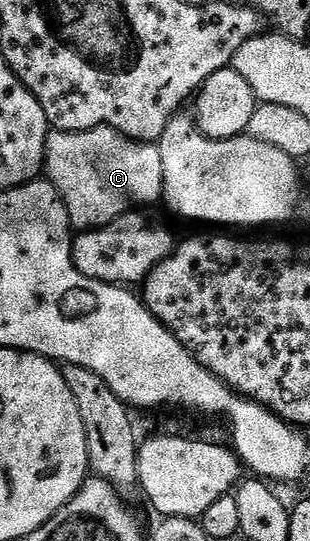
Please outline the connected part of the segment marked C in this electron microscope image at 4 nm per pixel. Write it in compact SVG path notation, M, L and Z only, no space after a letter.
M97 126L84 132L54 132L46 139L46 164L44 167L45 177L60 192L60 196L66 205L66 211L70 217L70 225L75 231L85 232L96 230L100 226L109 226L122 214L137 211L139 208L150 208L154 201L162 198L162 185L164 184L164 164L160 164L160 152L157 145L148 142L133 142L120 132L116 132L107 126Z

